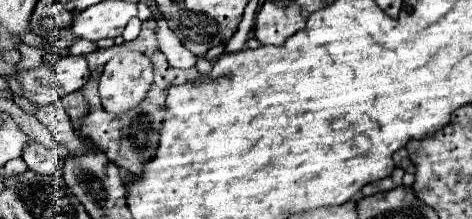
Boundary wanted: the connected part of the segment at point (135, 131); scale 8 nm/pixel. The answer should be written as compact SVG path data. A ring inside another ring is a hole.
M150 18L146 22L142 22L142 32L138 36L138 40L144 40L144 52L146 54L152 54L148 56L154 64L154 84L146 96L144 102L140 102L132 112L126 112L124 116L118 116L118 118L112 118L112 114L106 114L102 110L102 106L98 104L100 102L100 96L98 96L98 90L96 90L96 81L99 81L98 74L92 72L92 80L88 82L88 86L80 88L80 94L86 96L88 100L88 106L92 106L92 114L88 114L84 118L84 126L80 128L82 130L82 136L88 136L94 144L98 144L100 148L104 148L104 152L108 154L108 158L118 164L120 168L128 170L130 174L138 174L142 170L142 166L146 164L146 158L148 154L154 154L156 152L156 146L158 146L158 132L162 128L162 118L164 118L164 100L166 100L166 90L172 86L172 84L182 84L186 80L194 80L198 76L198 70L196 68L190 68L188 72L180 72L176 68L172 68L166 60L164 54L154 54L154 52L160 52L160 46L158 46L158 40L156 40L156 22ZM110 126L120 126L120 132L110 132Z

